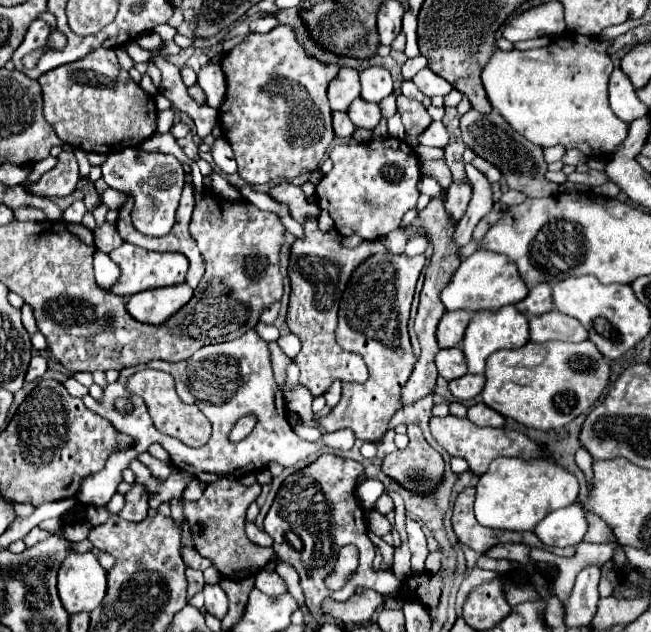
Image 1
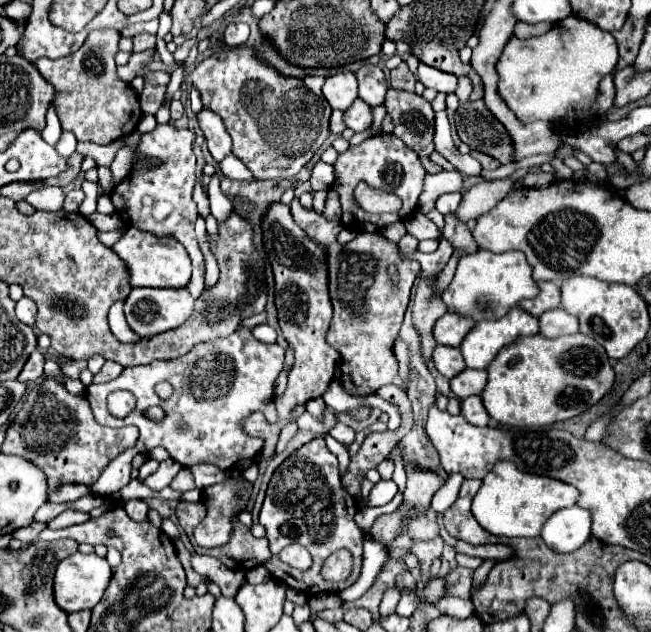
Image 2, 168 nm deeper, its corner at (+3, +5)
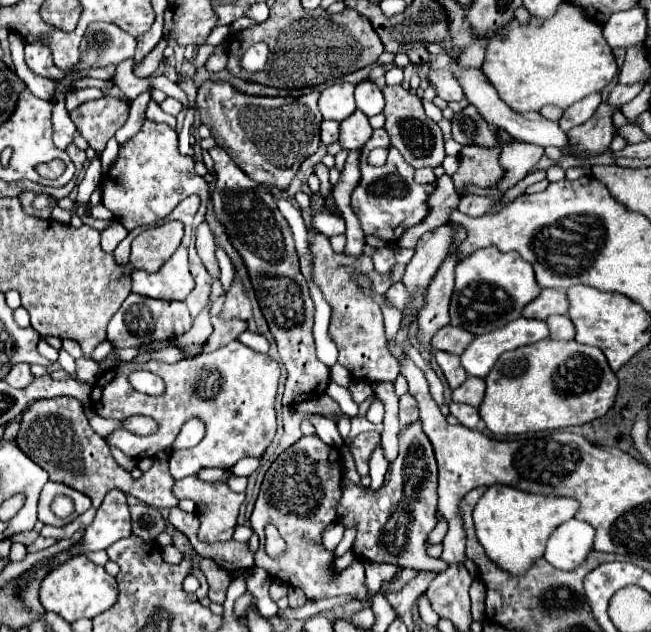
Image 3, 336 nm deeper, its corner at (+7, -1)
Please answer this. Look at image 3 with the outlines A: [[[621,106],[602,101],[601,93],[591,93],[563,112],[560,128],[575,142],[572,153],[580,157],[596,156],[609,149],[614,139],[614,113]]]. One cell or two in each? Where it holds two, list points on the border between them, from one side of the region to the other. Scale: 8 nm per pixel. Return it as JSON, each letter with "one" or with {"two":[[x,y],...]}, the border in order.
{"A":{"two":[[602,101],[588,120],[567,132]]}}

